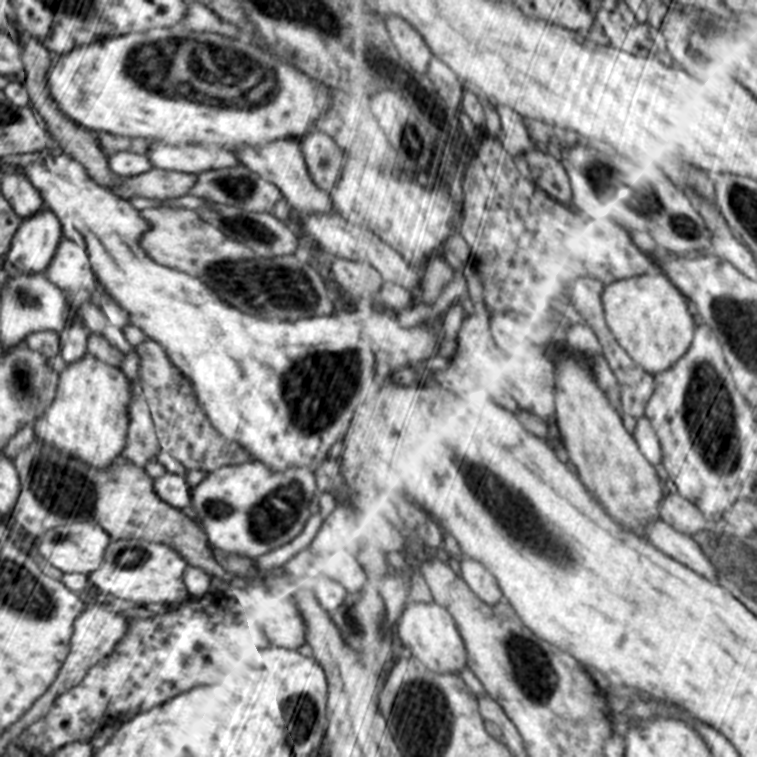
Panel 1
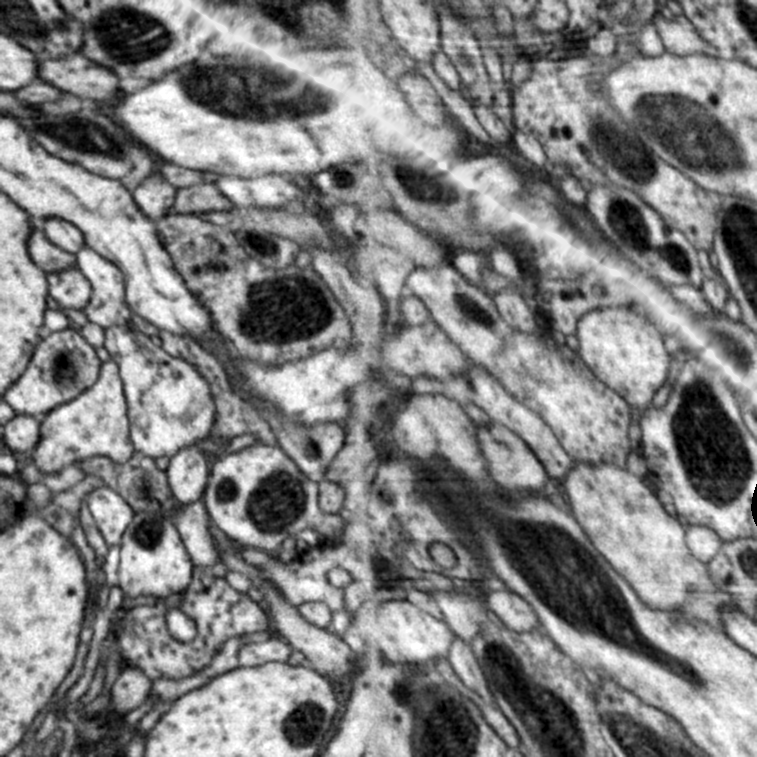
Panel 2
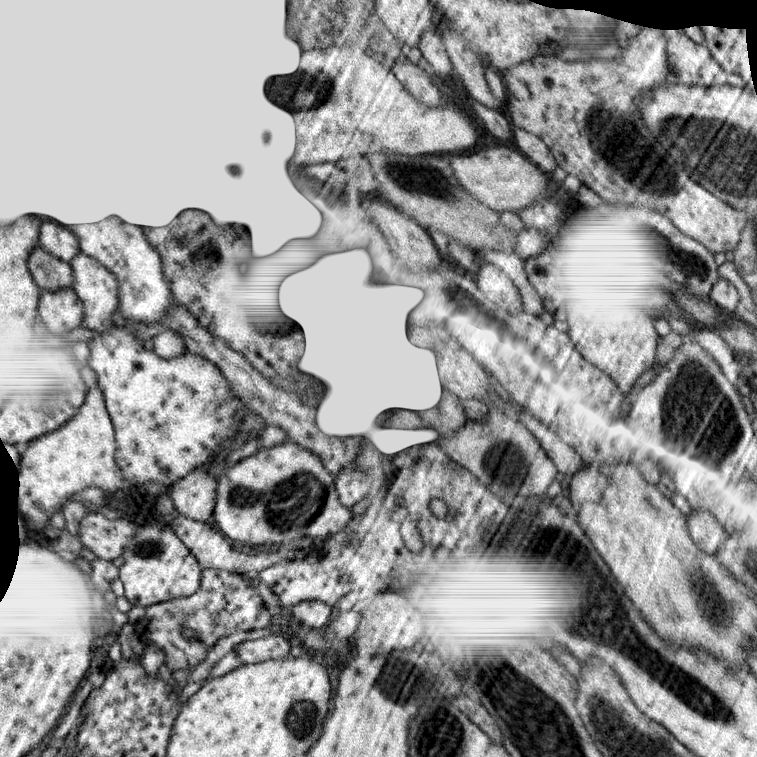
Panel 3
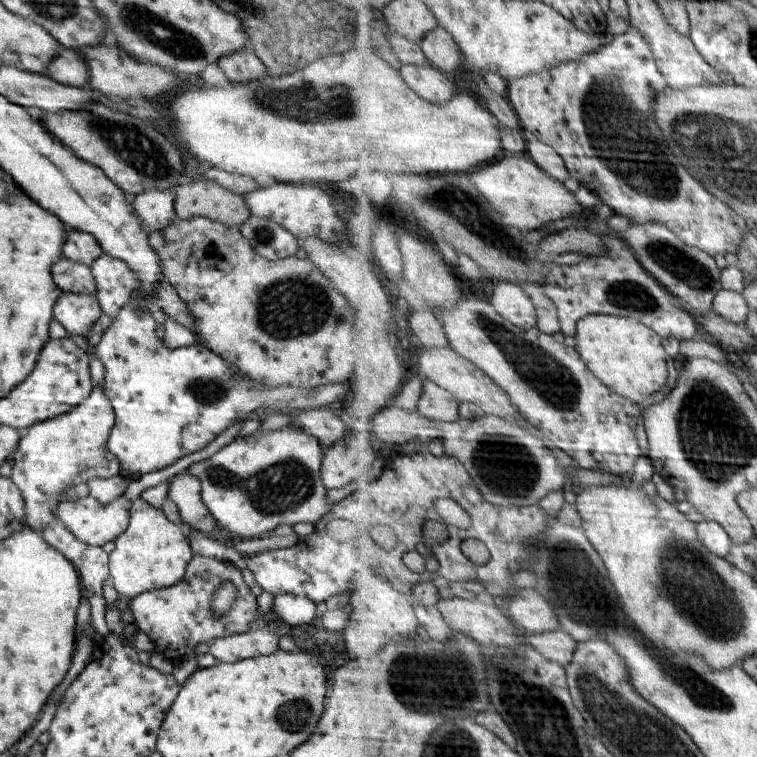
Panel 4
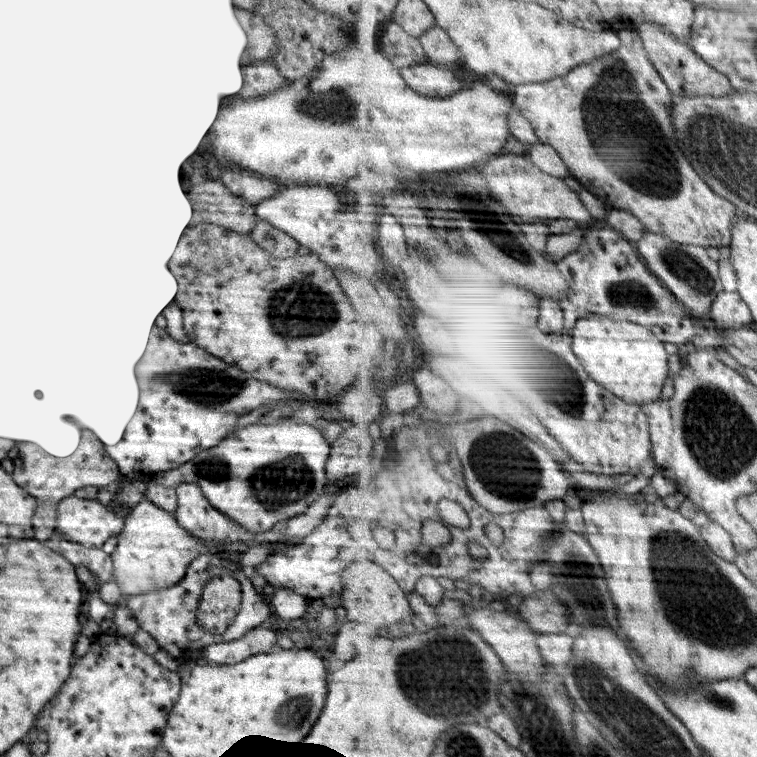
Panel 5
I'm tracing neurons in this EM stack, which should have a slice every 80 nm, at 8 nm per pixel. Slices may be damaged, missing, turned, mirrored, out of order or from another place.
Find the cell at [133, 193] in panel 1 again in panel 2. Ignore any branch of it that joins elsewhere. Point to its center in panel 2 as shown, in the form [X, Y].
[191, 201]

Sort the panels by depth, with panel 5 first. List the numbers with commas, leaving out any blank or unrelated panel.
5, 4, 3, 2, 1

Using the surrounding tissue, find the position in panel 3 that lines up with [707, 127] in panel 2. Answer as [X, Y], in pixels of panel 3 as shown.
[726, 145]

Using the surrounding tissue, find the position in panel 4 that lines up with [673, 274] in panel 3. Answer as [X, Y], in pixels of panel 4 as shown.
[676, 282]

